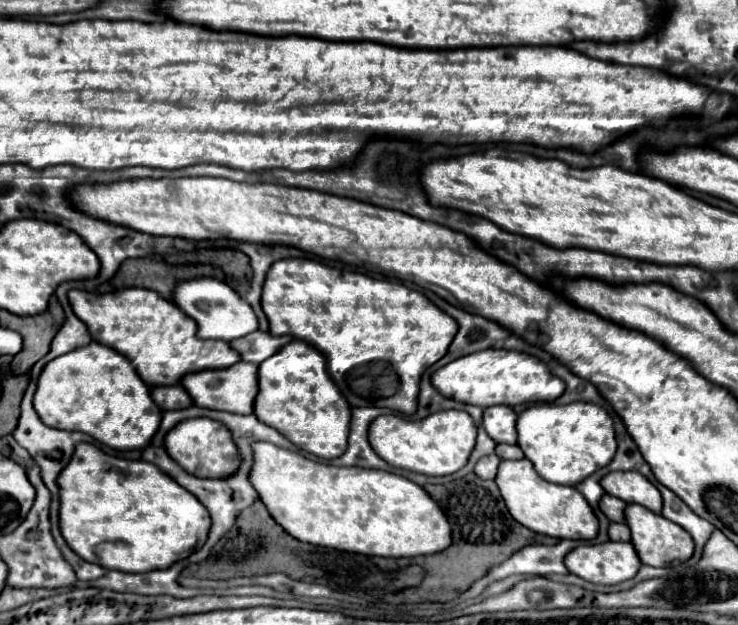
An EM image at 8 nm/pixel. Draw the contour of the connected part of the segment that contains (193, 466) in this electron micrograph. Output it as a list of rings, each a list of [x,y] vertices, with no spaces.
[[[208,417],[178,423],[166,435],[166,451],[168,455],[172,455],[172,459],[176,459],[176,463],[180,463],[184,471],[200,479],[226,479],[232,477],[240,467],[240,453],[230,429],[224,423]]]

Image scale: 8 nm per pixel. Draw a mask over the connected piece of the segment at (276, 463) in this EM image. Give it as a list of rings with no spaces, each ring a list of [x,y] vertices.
[[[264,441],[252,447],[252,485],[274,521],[298,541],[372,557],[434,555],[452,545],[452,527],[438,503],[402,475],[334,467]]]

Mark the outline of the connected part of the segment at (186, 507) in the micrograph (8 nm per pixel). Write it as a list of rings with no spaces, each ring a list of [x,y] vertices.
[[[78,443],[72,463],[60,473],[60,531],[76,555],[104,569],[122,573],[168,569],[176,561],[196,553],[206,543],[210,527],[212,521],[204,505],[152,463],[126,461],[106,455],[92,443]]]

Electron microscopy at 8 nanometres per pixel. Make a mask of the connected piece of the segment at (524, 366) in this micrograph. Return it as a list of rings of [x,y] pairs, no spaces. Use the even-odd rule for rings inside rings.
[[[484,349],[480,353],[472,353],[460,357],[432,375],[432,385],[444,397],[478,405],[478,407],[492,407],[492,405],[520,405],[520,403],[550,403],[558,399],[566,385],[560,377],[552,375],[550,369],[536,357],[520,351],[506,351],[506,349]]]

